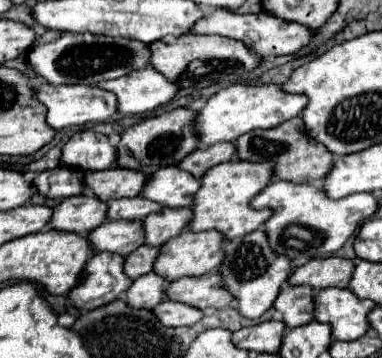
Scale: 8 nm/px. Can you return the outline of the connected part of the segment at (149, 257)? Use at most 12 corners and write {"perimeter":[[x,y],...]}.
{"perimeter":[[141,245],[125,257],[133,281],[151,273],[157,247]]}

